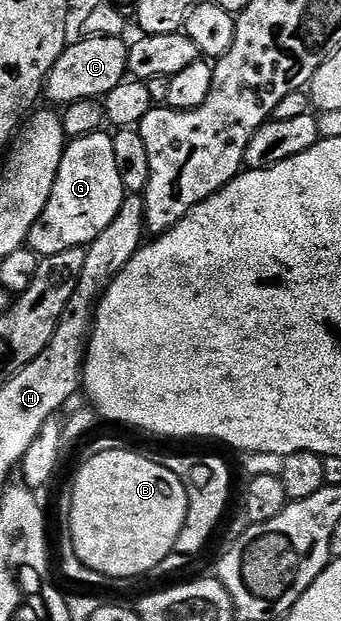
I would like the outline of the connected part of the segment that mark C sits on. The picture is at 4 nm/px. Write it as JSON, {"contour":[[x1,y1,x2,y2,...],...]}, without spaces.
{"contour":[[85,36,82,41,67,46,58,63,54,63,54,67,48,73,46,97,53,101,53,106,60,105,56,107,102,99,126,80,128,46,129,42,123,36]]}

